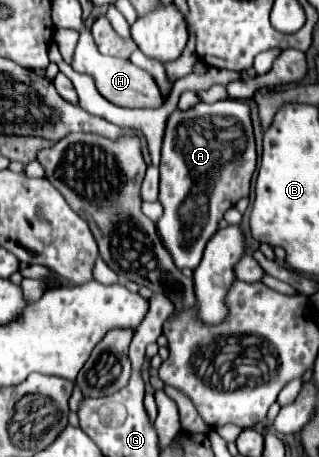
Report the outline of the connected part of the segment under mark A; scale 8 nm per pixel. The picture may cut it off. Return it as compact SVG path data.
M224 99L218 103L198 103L186 113L174 111L166 125L162 161L160 161L160 203L164 207L156 227L162 235L166 249L170 251L178 269L196 269L206 243L218 231L218 221L224 211L234 207L238 199L248 195L250 179L256 169L256 147L250 121L250 107L236 99Z

